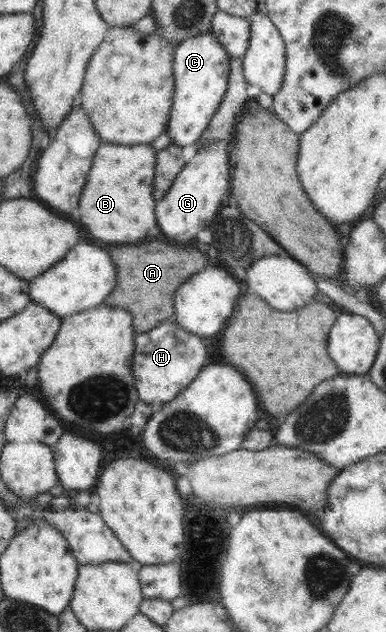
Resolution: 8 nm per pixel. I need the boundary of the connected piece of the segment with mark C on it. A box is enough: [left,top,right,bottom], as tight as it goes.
[165,30,231,147]

